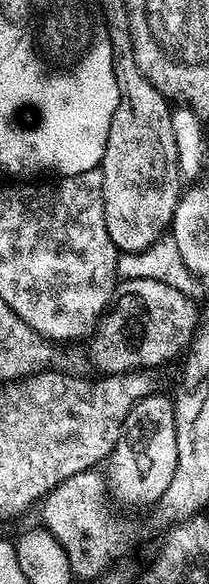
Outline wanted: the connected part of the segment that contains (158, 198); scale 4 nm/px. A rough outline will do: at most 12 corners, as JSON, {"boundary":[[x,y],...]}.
{"boundary":[[113,34],[110,147],[144,145],[144,243],[182,194],[173,108]]}

